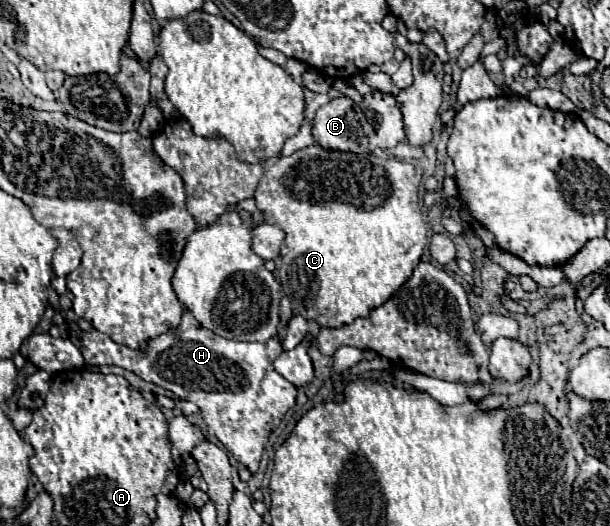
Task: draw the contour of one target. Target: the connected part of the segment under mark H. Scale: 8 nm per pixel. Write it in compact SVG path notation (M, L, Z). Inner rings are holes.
M188 310L182 314L182 322L178 328L150 340L144 350L132 350L128 346L120 346L112 342L106 334L100 334L98 330L82 332L80 340L82 340L82 356L88 364L94 364L94 366L116 364L124 370L134 372L142 380L172 392L180 400L194 402L200 408L200 414L208 430L212 432L212 436L216 436L240 464L248 466L250 472L258 470L270 432L280 424L284 414L296 404L296 396L298 396L296 386L292 386L292 382L282 378L272 366L272 362L282 354L282 344L278 338L270 338L268 342L248 342L248 344L226 340L202 328L200 322Z

